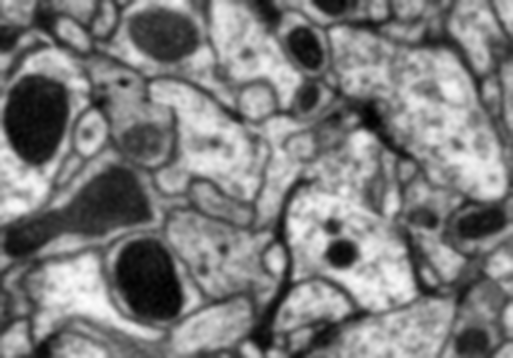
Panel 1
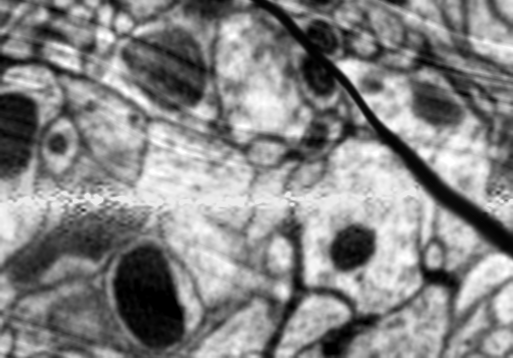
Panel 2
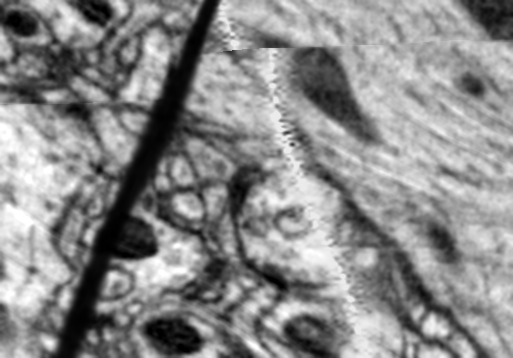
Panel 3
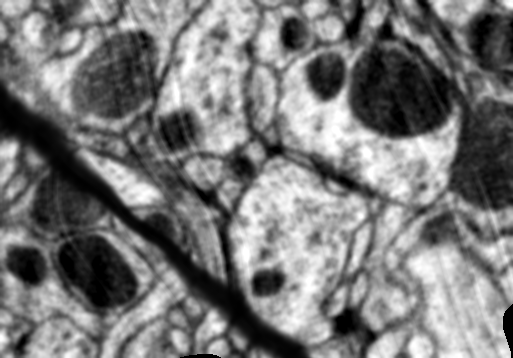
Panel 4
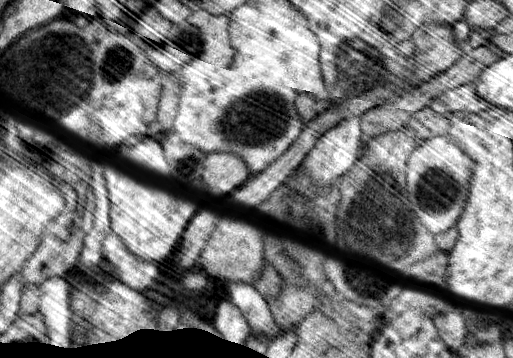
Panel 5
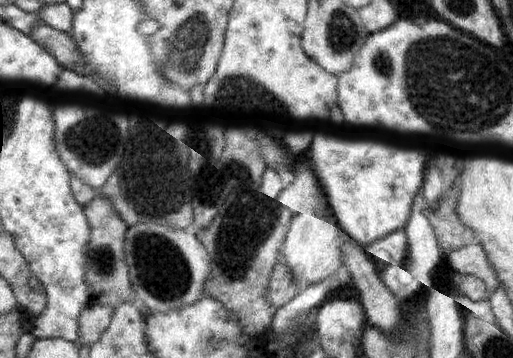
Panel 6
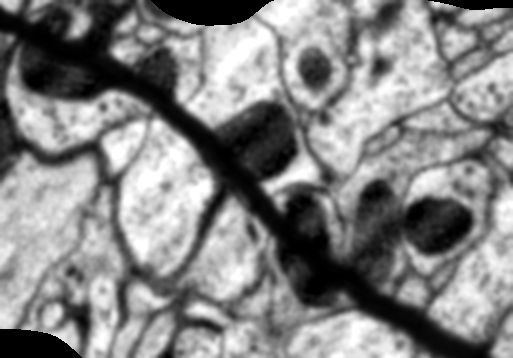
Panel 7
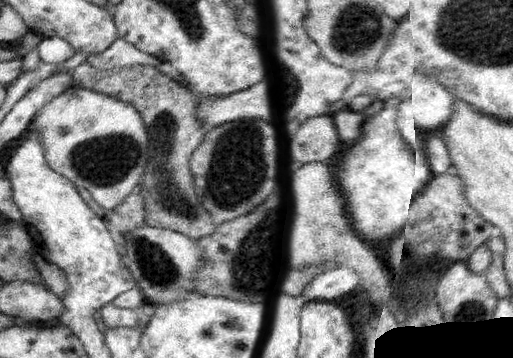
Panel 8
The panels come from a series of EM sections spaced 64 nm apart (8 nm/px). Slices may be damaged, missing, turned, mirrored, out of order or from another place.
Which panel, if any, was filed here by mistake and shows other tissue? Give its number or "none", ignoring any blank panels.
3

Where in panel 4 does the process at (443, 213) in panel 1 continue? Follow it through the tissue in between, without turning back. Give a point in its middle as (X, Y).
(384, 305)

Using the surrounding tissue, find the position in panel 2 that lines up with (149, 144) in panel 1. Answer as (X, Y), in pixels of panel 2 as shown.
(123, 163)

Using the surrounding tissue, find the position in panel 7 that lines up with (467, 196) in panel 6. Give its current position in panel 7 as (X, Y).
(64, 223)

